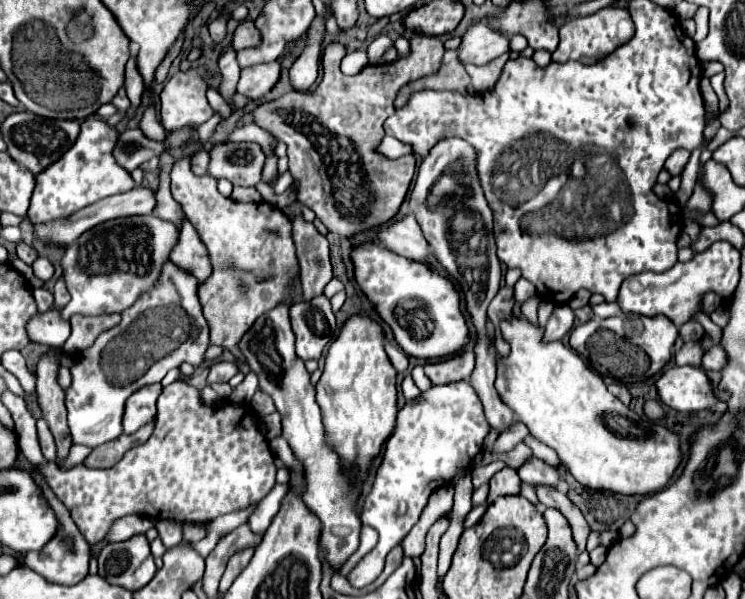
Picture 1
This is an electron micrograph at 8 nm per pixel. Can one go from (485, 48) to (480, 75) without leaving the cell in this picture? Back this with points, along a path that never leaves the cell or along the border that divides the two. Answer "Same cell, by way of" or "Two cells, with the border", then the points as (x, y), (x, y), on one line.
Two cells, with the border (464, 65), (473, 64), (477, 66), (484, 66), (498, 58), (500, 55), (509, 52)

